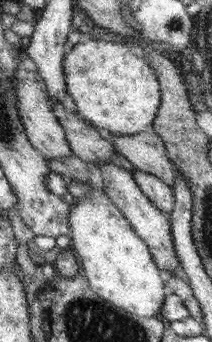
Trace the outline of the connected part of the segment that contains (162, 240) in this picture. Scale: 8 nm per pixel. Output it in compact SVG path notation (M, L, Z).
M103 161L96 165L103 179L103 189L112 198L112 201L120 207L124 215L131 221L132 227L136 233L144 239L148 247L151 248L152 256L158 264L158 268L162 272L179 271L180 258L176 255L174 247L174 239L172 239L171 215L168 212L162 211L156 204L143 192L139 183L135 180L135 176L130 171L121 168L115 161Z

